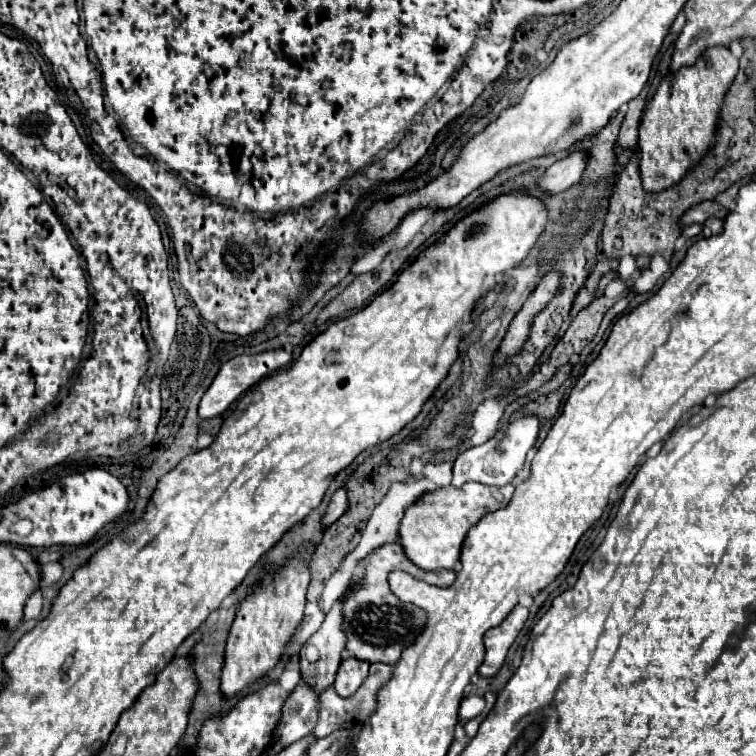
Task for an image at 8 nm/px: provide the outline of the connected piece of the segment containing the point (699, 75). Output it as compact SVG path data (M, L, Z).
M724 45L706 49L694 65L680 67L676 73L666 71L666 75L662 77L654 97L648 101L644 115L642 115L642 121L640 121L640 141L638 141L640 151L642 151L642 155L640 155L640 177L642 177L642 185L644 185L646 191L668 189L670 185L680 181L680 177L684 177L686 171L692 165L696 165L696 161L702 159L702 155L706 153L706 149L714 141L720 105L722 105L722 99L724 99L728 87L732 85L736 73L738 73L738 59Z

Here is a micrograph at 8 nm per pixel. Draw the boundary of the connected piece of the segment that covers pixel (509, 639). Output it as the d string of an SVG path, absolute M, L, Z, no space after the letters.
M518 603L502 625L490 629L484 635L486 659L484 659L484 663L478 669L478 673L482 677L494 677L500 671L500 667L502 667L504 659L506 659L508 649L512 647L512 643L516 641L518 633L522 631L522 627L524 627L524 623L528 619L528 613L530 613L528 607L524 607L524 605Z

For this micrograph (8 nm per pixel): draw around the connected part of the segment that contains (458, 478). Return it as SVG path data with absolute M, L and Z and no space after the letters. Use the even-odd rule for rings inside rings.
M536 415L520 417L520 419L512 421L504 431L500 431L492 439L488 439L486 443L460 453L454 463L452 485L462 487L466 481L478 481L484 485L494 485L494 487L508 485L516 477L516 473L524 467L526 453L534 447L536 439L538 439L538 431L540 431L540 419Z

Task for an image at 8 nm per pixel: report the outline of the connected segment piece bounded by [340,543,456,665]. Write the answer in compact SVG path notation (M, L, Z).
M388 543L372 553L368 553L354 569L348 587L344 595L340 597L342 601L342 613L344 613L344 633L346 633L346 649L364 661L380 661L380 663L390 663L394 665L400 659L400 653L404 647L408 647L418 633L422 631L426 617L420 609L416 609L410 603L402 603L398 597L388 587L388 573L394 569L402 569L414 579L444 587L444 583L454 583L456 573L452 569L438 569L438 571L424 571L416 567L408 557L404 557L402 547L398 543Z

